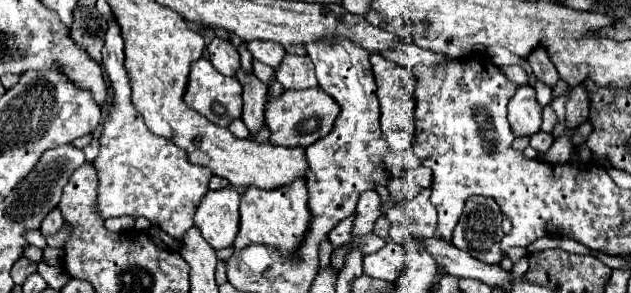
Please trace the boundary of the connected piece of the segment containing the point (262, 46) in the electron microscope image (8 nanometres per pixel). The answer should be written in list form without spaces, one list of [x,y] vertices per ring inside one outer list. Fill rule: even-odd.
[[[253,40],[247,44],[247,50],[253,54],[255,60],[271,66],[273,70],[279,68],[281,60],[285,58],[285,48],[281,44],[273,44],[273,42],[263,42],[263,40]]]

